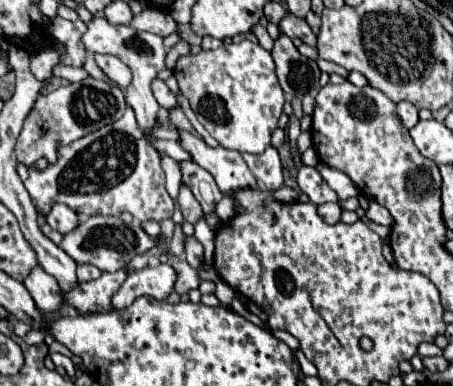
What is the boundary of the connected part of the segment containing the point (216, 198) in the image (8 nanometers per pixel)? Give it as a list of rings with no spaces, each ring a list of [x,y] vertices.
[[[193,161],[181,163],[181,171],[183,171],[183,183],[193,189],[193,195],[201,203],[203,213],[205,215],[215,213],[215,205],[221,201],[223,193],[219,191],[213,175],[209,175],[209,171],[205,171]]]

